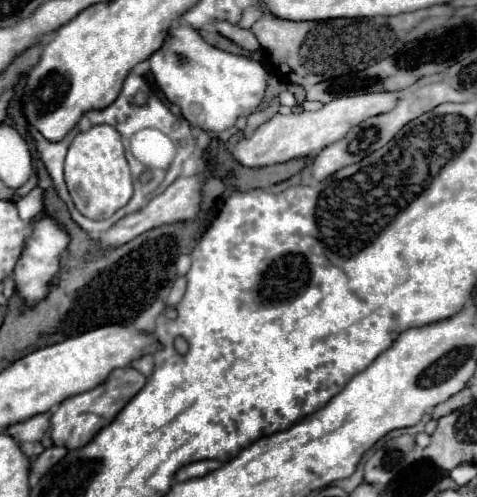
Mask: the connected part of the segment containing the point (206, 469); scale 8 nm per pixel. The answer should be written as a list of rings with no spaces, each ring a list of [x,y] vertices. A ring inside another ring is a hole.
[[[194,461],[194,463],[190,463],[190,465],[184,465],[182,469],[178,469],[178,473],[176,473],[176,481],[186,481],[186,479],[190,479],[190,477],[204,477],[206,473],[210,473],[210,471],[214,471],[214,469],[218,469],[222,465],[222,461]]]

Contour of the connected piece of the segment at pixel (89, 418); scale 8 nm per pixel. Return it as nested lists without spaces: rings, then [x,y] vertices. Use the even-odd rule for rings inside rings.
[[[132,367],[114,369],[108,375],[108,379],[98,387],[62,401],[58,409],[54,409],[50,415],[50,435],[54,445],[66,447],[66,449],[78,449],[86,445],[102,427],[106,427],[122,411],[122,407],[144,387],[144,383],[146,383],[146,377]]]

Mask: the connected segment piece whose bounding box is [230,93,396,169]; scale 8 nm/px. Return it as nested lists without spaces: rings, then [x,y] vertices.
[[[364,93],[364,95],[352,95],[352,97],[338,97],[330,103],[326,103],[318,111],[298,111],[290,115],[276,113],[270,121],[262,123],[252,131],[250,137],[242,137],[232,149],[230,155],[244,167],[256,169],[266,167],[274,163],[286,163],[292,159],[304,159],[312,157],[318,151],[322,151],[326,145],[332,145],[334,141],[340,141],[346,137],[346,133],[356,127],[358,123],[386,113],[396,105],[396,93]]]

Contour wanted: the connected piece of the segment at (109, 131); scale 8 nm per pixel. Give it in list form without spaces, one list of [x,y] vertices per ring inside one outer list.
[[[96,125],[78,133],[68,147],[66,139],[56,145],[56,153],[64,157],[64,183],[70,191],[72,205],[88,219],[108,219],[132,197],[132,173],[124,157],[122,135],[112,125]]]

